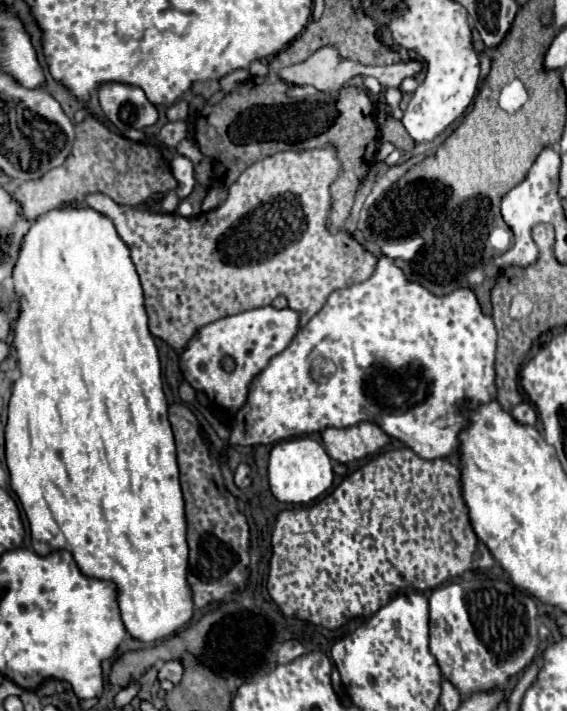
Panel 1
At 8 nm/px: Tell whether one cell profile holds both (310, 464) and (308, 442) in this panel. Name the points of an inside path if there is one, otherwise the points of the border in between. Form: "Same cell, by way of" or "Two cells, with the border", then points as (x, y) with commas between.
Same cell, by way of (310, 453)

